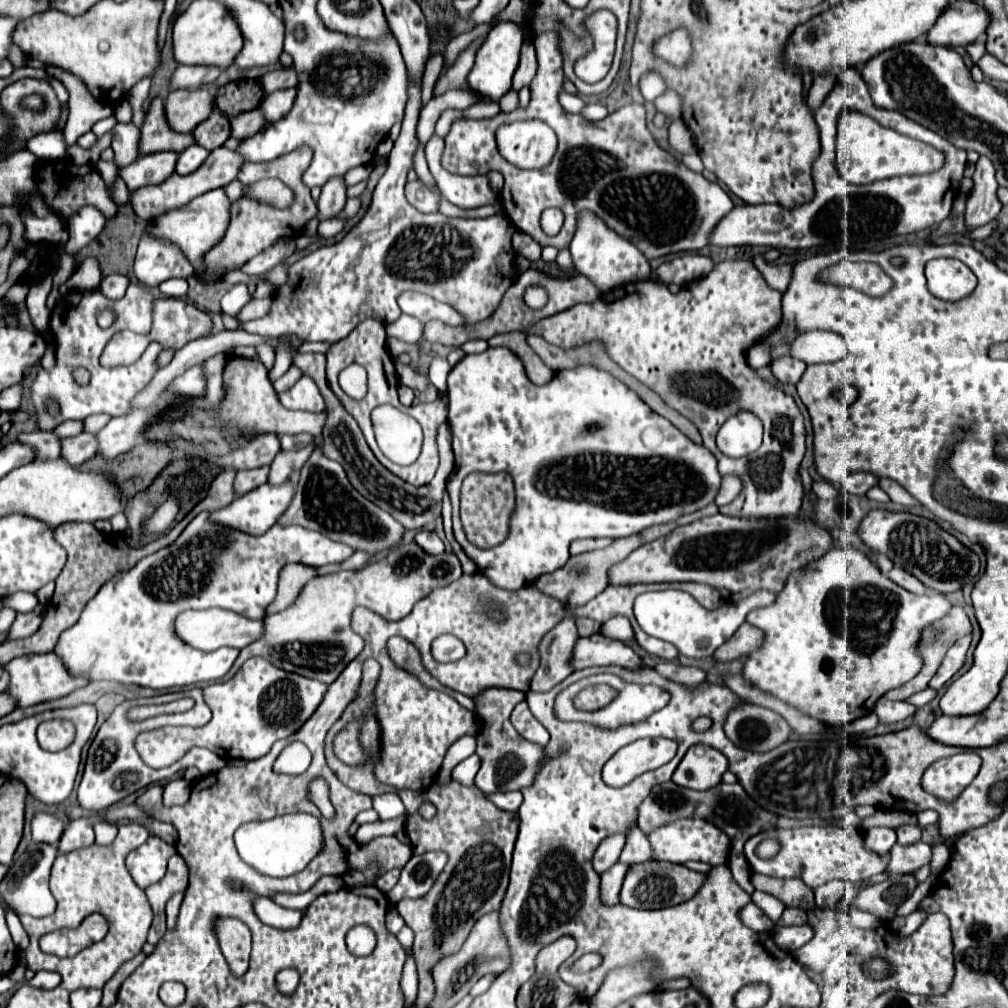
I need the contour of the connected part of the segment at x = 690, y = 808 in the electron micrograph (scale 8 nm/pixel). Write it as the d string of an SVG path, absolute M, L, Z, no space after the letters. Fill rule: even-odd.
M668 781L668 783L660 783L656 785L650 795L646 797L646 801L638 807L638 819L640 819L640 829L646 833L646 831L652 831L654 827L660 827L662 823L668 823L672 819L678 819L678 817L702 817L702 819L710 819L716 827L720 827L722 831L726 831L726 835L730 837L730 852L729 862L727 864L730 871L732 871L732 877L734 881L746 891L746 893L752 893L754 887L750 883L750 865L742 853L744 849L744 843L754 837L756 833L764 831L764 829L770 829L776 825L776 815L766 811L764 807L760 807L758 803L754 803L750 799L750 795L746 795L744 787L740 783L734 783L734 785L726 785L726 783L718 783L716 787L708 789L708 791L692 791L692 789L684 789L684 787L678 787L676 783Z

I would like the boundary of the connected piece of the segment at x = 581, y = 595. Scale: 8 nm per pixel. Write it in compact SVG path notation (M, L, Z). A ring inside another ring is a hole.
M710 503L708 507L704 507L704 509L700 509L700 511L694 511L694 513L690 513L690 515L680 517L678 521L648 527L648 529L644 529L644 531L638 533L638 535L630 535L630 537L624 537L624 539L616 539L614 543L612 543L610 539L580 539L580 541L574 541L572 547L570 547L570 553L576 555L576 557L570 557L568 563L566 563L564 567L560 567L558 571L548 573L548 575L540 575L540 577L534 581L534 585L536 585L540 591L544 591L546 595L552 595L552 597L556 597L556 599L560 599L560 601L564 601L564 603L584 605L584 603L588 603L590 599L594 599L600 591L604 591L604 589L610 585L610 581L608 581L610 567L614 567L614 563L620 563L622 559L626 559L626 555L630 555L630 551L642 547L642 543L650 543L650 541L654 541L654 539L658 539L658 537L668 535L670 531L674 531L676 527L680 527L680 525L684 525L684 523L692 523L692 521L696 521L696 519L710 517L710 515L716 515L716 513L718 513L716 503ZM592 549L598 549L598 551L592 551ZM584 551L588 551L588 553L584 553ZM578 553L582 553L582 555L578 555Z

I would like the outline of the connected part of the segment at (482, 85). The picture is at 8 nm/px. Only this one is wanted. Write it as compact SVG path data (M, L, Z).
M512 21L498 23L486 35L486 41L476 53L476 63L468 73L468 87L482 95L504 95L512 87L512 75L518 67L518 55L522 43L524 43L524 31L520 23L512 23Z

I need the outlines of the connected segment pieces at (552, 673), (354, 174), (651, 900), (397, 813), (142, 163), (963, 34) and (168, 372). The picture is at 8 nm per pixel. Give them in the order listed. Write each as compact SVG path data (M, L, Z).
M562 621L552 629L550 637L554 637L552 643L540 647L540 667L530 683L532 691L550 691L574 671L574 667L570 665L570 661L574 659L574 643L578 641L574 621Z
M356 167L356 169L352 169L352 171L348 171L344 175L344 183L346 183L346 187L352 187L352 185L356 185L360 181L366 181L368 177L370 177L370 169L368 167Z
M664 861L638 863L638 865L632 865L624 877L620 903L634 909L662 909L662 907L680 905L692 899L692 895L696 895L696 891L704 885L704 881L706 881L706 875L698 871L690 871L684 865L672 865Z
M382 793L374 797L374 811L378 813L380 821L390 821L404 815L404 805L396 793Z
M164 151L164 153L150 153L140 157L130 167L118 169L118 177L126 183L130 191L136 191L146 185L158 185L174 173L178 161L178 153Z
M954 1L928 31L928 41L944 47L966 47L986 33L990 13L982 3Z
M242 329L238 331L220 331L216 335L206 335L206 337L200 337L200 339L194 339L190 343L186 343L172 359L170 365L166 365L162 371L156 373L156 377L152 379L150 387L144 389L132 403L132 407L148 407L150 403L154 403L160 393L168 387L168 383L182 375L188 367L192 365L198 365L198 363L204 363L206 359L218 355L218 353L224 353L226 349L230 349L232 345L258 345L258 343L268 343L276 349L280 339L264 339L260 335L250 335Z

